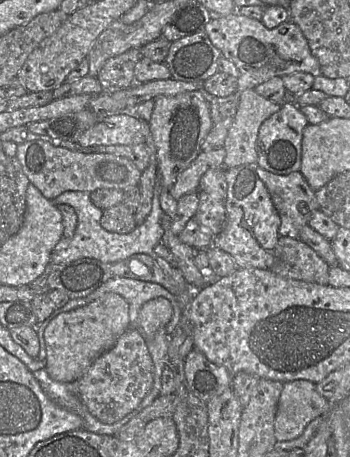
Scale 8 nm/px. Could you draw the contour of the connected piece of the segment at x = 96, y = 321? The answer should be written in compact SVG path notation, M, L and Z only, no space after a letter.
M106 293L84 306L62 312L44 331L47 373L55 381L76 381L129 327L128 302L117 293Z

